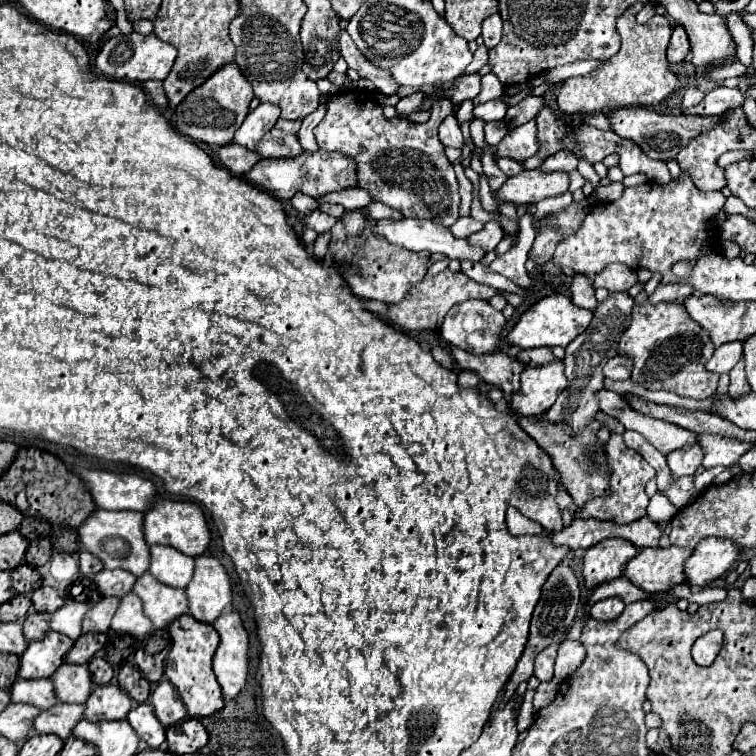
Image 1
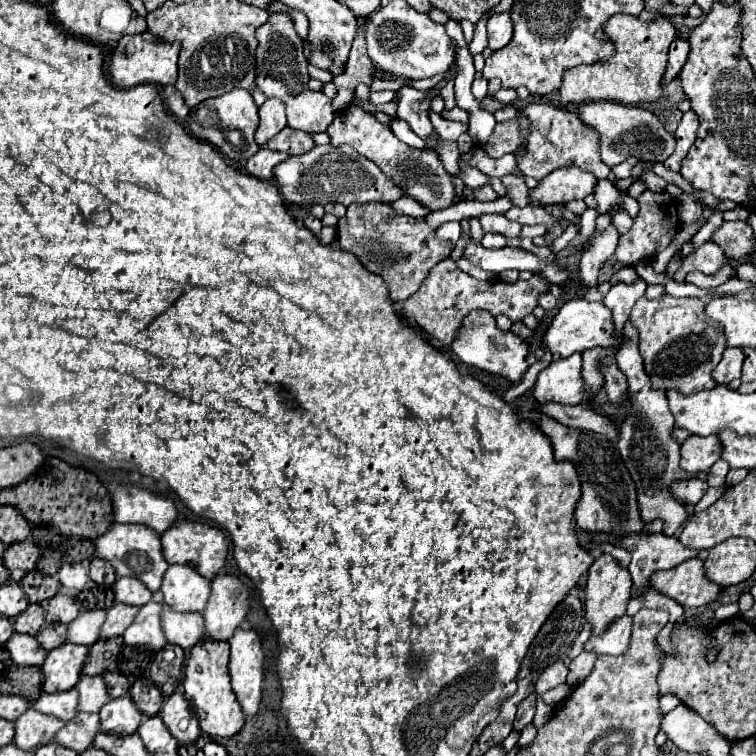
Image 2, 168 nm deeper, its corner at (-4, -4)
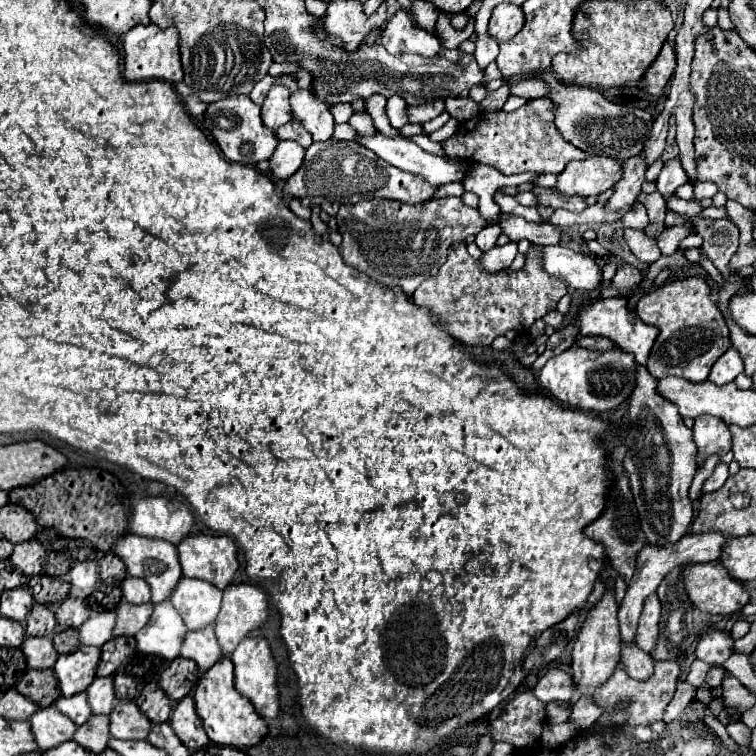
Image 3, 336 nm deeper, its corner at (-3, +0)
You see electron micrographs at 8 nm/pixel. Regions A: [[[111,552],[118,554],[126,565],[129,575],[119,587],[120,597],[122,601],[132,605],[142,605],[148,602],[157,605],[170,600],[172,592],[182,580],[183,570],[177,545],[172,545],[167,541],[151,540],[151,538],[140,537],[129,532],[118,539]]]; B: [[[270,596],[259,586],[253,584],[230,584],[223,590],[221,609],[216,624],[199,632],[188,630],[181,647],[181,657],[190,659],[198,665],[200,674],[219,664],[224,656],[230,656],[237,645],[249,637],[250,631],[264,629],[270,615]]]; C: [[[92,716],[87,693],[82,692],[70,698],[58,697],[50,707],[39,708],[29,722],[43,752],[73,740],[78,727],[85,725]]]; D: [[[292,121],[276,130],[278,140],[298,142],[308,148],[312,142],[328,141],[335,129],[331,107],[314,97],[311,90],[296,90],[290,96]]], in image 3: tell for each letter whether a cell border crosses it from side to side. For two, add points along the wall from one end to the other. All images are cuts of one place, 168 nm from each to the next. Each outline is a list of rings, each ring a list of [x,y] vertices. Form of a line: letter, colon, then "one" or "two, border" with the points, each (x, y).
A: two, border (129, 575), (138, 576), (147, 583), (151, 601)
B: two, border (214, 626), (213, 629), (217, 643), (225, 655)
C: two, border (53, 706), (68, 716), (78, 726)
D: two, border (293, 118), (310, 134), (313, 141)

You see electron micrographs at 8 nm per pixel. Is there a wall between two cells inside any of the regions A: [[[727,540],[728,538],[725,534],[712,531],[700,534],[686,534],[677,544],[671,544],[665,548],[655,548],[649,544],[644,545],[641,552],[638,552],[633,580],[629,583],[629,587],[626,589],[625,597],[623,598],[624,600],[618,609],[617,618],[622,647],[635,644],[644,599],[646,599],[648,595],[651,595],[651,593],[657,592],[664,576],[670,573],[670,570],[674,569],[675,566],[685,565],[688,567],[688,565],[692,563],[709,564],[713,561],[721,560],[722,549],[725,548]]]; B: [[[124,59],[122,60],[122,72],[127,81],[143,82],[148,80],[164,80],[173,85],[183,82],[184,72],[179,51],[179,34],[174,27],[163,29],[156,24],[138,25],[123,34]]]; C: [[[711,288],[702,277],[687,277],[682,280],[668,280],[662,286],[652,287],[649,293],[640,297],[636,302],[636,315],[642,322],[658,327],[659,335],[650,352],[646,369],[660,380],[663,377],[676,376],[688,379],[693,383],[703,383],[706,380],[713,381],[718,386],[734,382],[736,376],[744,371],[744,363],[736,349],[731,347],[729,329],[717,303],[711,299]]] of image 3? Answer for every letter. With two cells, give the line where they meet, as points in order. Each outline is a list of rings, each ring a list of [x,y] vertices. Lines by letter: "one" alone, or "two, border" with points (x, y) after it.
A: one
B: one
C: two, border (730, 346), (710, 368), (707, 376), (708, 379)

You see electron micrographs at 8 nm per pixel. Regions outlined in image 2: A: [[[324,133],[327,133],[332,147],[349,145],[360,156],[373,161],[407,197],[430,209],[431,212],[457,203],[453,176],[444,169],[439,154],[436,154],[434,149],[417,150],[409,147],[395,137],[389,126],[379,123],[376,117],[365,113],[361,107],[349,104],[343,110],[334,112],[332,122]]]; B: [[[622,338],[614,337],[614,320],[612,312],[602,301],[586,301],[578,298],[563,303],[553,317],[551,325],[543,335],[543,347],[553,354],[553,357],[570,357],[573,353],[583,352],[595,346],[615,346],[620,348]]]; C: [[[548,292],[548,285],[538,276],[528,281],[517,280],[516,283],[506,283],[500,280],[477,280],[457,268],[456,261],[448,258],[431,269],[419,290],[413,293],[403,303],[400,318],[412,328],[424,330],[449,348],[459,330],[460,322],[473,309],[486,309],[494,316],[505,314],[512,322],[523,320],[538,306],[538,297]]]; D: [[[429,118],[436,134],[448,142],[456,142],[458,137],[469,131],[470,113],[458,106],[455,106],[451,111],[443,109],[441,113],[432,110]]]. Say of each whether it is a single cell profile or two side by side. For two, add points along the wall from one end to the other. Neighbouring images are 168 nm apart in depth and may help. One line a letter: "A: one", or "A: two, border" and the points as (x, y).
A: one
B: one
C: one
D: two, border (439, 114), (445, 118), (467, 124)

